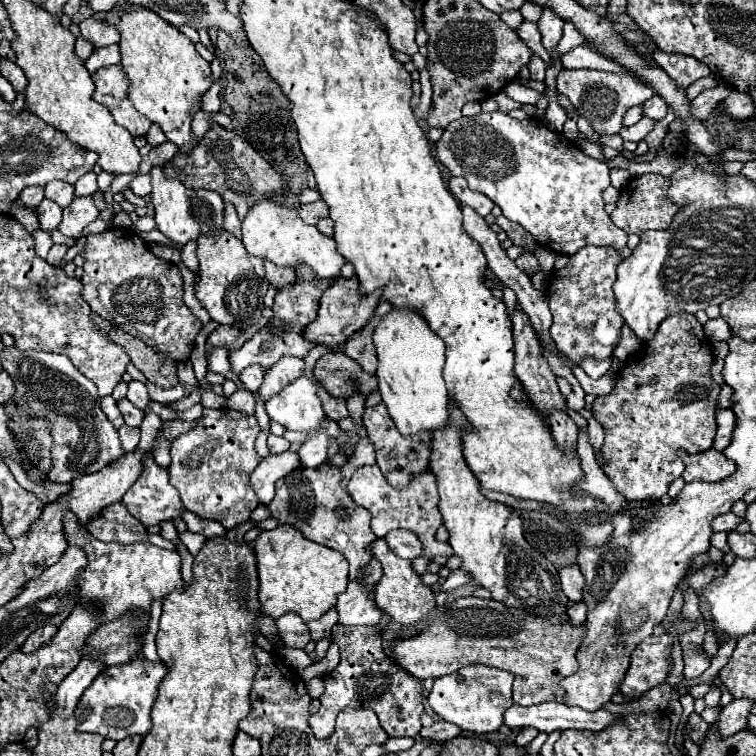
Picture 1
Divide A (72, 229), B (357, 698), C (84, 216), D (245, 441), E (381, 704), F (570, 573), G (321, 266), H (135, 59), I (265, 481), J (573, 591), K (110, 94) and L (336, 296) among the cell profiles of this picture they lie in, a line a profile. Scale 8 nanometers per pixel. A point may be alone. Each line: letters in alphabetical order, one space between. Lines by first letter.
A C
B E
D
F J
G
H
I
K
L

